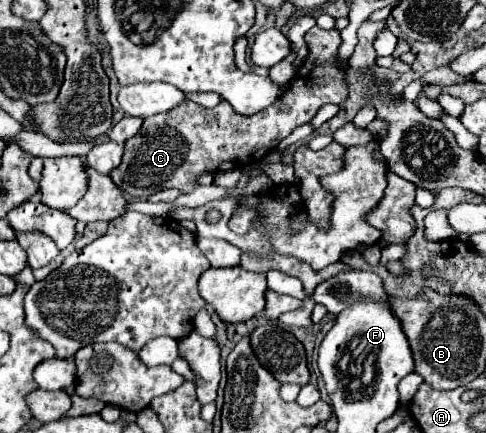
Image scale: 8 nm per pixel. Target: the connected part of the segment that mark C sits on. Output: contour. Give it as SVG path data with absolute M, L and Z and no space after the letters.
M314 26L306 32L304 42L308 46L308 56L278 102L266 108L266 114L236 114L226 100L212 110L186 100L174 110L150 116L144 120L142 130L126 142L122 162L110 174L114 184L132 198L146 198L170 188L188 194L198 188L200 174L242 168L248 164L248 158L250 164L258 164L278 146L278 142L282 142L298 126L310 122L320 106L342 104L342 100L348 98L348 70L338 58L338 48L342 44L340 32Z

